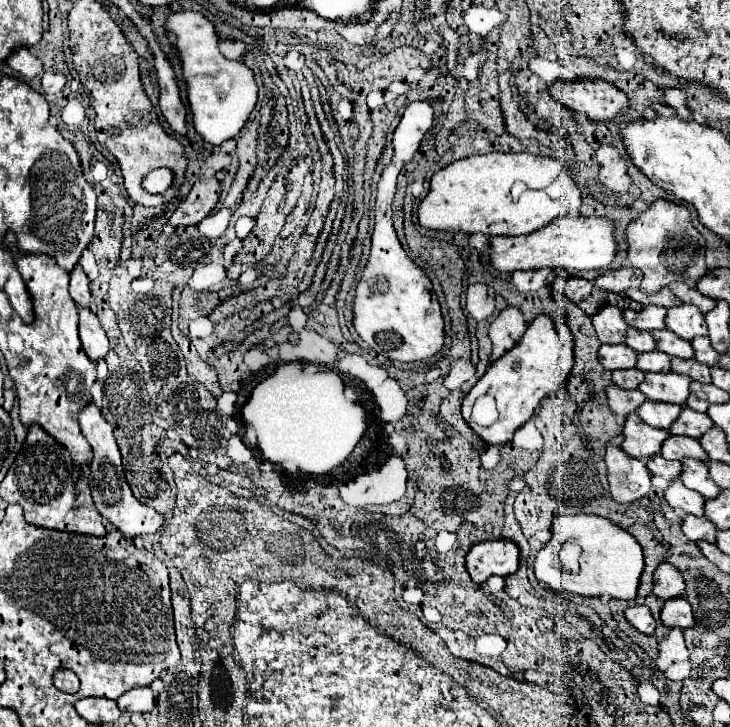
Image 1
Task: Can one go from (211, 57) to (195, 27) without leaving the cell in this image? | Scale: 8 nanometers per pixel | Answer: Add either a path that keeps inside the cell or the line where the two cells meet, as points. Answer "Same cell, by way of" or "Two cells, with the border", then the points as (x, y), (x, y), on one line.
Same cell, by way of (206, 42)

